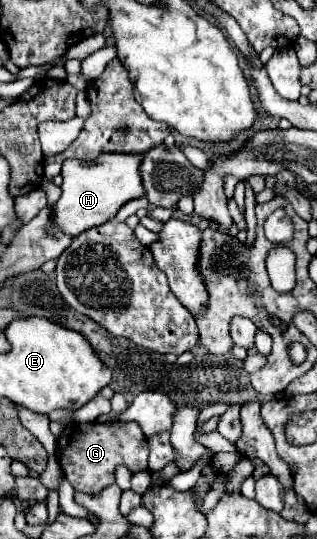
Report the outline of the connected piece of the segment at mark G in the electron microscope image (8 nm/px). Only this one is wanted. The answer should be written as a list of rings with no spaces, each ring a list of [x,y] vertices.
[[[135,421],[123,423],[73,423],[67,425],[57,441],[57,459],[65,473],[65,477],[71,481],[75,491],[83,491],[89,495],[101,493],[107,485],[111,485],[113,471],[117,465],[127,465],[133,473],[147,469],[147,437],[143,437],[143,431]]]

